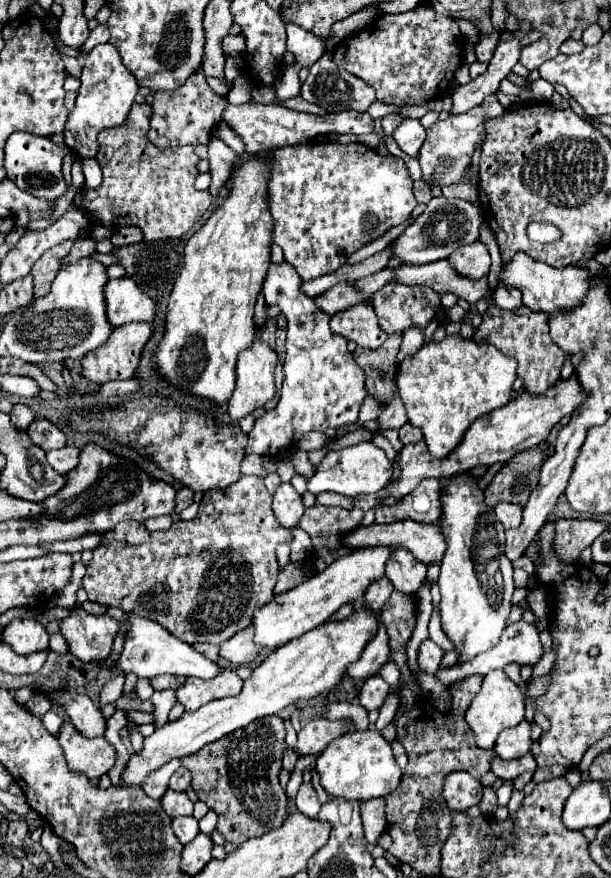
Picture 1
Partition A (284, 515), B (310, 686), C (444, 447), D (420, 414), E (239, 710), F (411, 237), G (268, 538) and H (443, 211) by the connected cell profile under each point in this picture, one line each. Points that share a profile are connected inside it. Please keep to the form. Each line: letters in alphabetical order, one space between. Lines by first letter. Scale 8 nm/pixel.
A
B E
C D
F H
G

